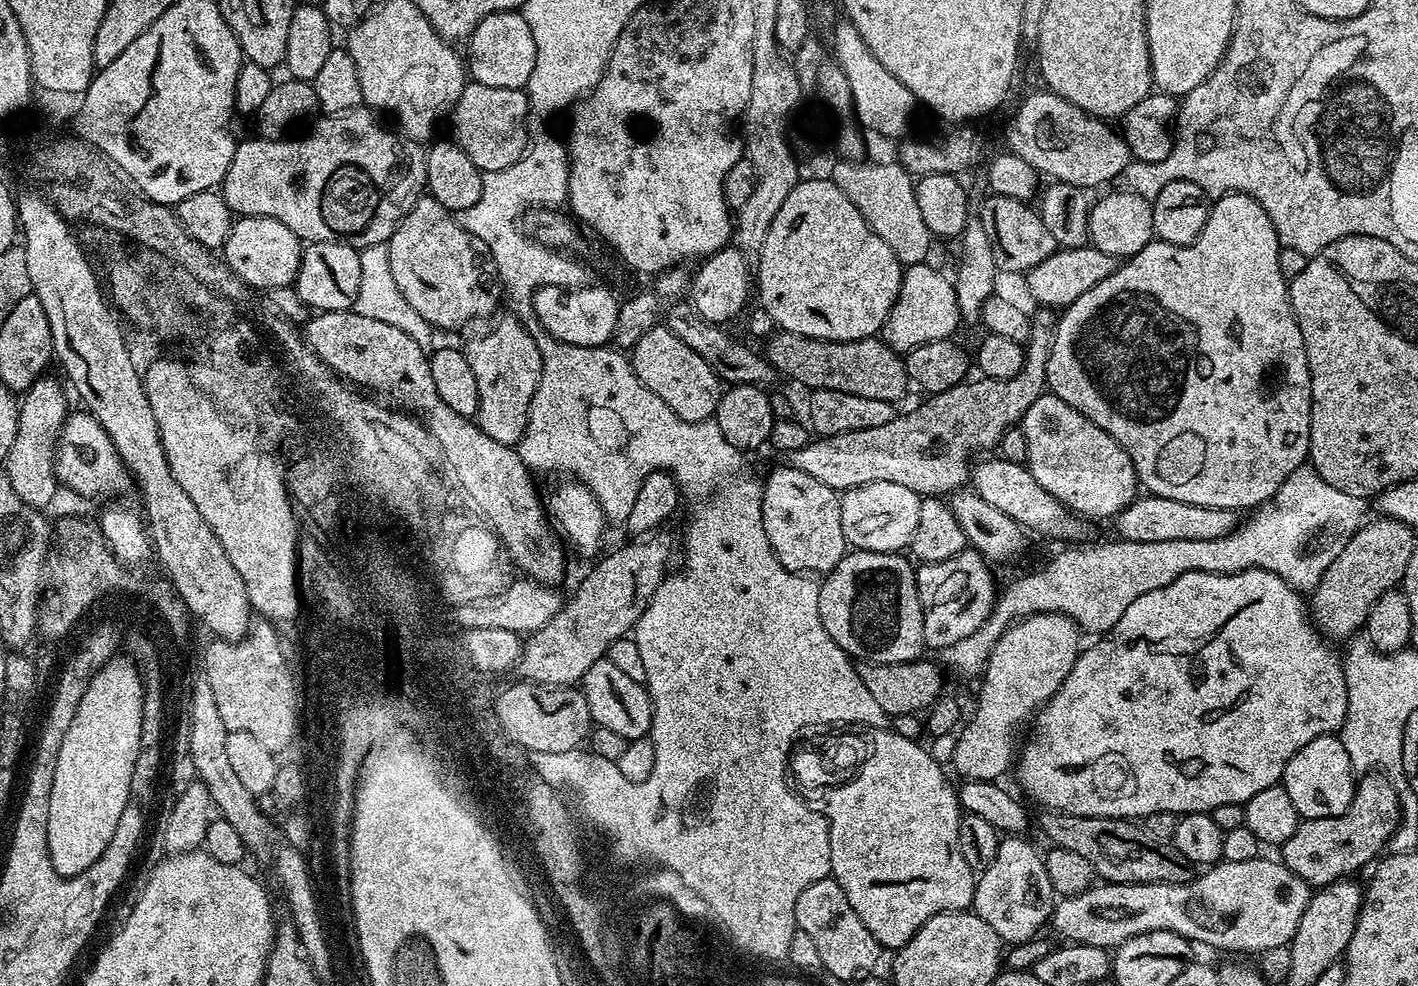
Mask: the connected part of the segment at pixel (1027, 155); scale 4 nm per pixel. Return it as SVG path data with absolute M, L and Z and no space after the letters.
M1043 90L1044 92L1032 92L1016 108L1012 121L1008 124L1007 151L1021 156L1036 171L1053 181L1061 180L1070 186L1078 186L1085 190L1093 190L1099 184L1107 180L1115 181L1133 163L1132 151L1128 149L1128 143L1124 141L1119 131L1112 129L1111 123L1105 122L1099 116L1089 116L1078 106L1066 102L1057 92Z

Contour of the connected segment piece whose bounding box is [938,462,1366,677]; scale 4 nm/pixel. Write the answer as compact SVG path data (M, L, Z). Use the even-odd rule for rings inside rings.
M1305 462L1282 482L1267 504L1260 505L1245 524L1237 523L1235 530L1222 538L1193 538L1190 542L1130 542L1116 538L1113 544L1061 547L1064 549L1045 568L1010 581L1005 588L1003 585L986 622L974 634L954 642L954 646L939 649L939 663L949 673L979 677L1004 631L1017 620L1039 612L1060 612L1071 618L1084 634L1107 634L1134 598L1170 586L1174 578L1187 572L1234 574L1247 568L1261 568L1291 581L1292 548L1306 547L1319 532L1339 538L1351 536L1365 519L1364 507L1365 500L1334 490L1330 482L1313 470L1311 463Z

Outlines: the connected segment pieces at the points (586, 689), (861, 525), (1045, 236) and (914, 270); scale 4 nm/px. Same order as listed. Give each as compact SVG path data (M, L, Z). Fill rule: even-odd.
M607 658L594 662L594 666L590 666L590 670L586 670L582 681L582 691L595 727L614 730L614 734L622 734L622 738L626 741L642 740L651 733L652 699L648 696L647 687L630 678L629 675L625 675L625 671L618 670Z
M870 482L840 496L842 534L853 549L862 552L900 552L911 545L918 526L922 497L894 482Z
M995 194L986 196L980 208L978 228L990 238L997 269L1027 274L1038 262L1046 262L1050 254L1058 251L1054 234L1050 234L1046 222L1042 222L1039 211L1031 203Z
M925 262L909 264L904 268L898 298L882 329L884 343L889 344L895 352L907 354L918 346L926 346L926 342L947 340L953 335L956 324L961 323L955 283L930 265Z

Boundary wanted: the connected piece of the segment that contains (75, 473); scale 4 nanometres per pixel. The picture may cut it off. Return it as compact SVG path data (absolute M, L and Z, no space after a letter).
M87 410L73 411L64 420L56 449L56 479L72 492L96 500L99 496L120 496L134 481L128 468L120 460L114 442Z

